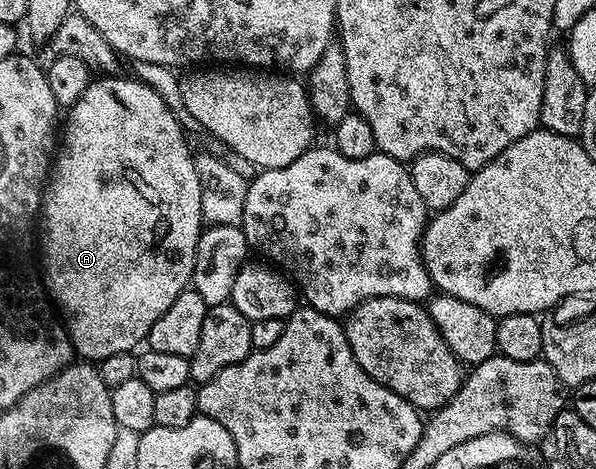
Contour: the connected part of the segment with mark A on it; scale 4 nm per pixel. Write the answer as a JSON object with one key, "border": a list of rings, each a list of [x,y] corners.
{"border":[[[102,75],[99,79],[91,80],[90,86],[84,91],[84,95],[80,95],[80,99],[76,104],[69,106],[67,115],[64,117],[64,128],[60,133],[60,148],[57,150],[56,156],[52,161],[52,168],[48,174],[48,180],[44,186],[42,195],[42,207],[40,210],[40,225],[46,230],[41,230],[40,237],[46,242],[40,245],[40,272],[44,278],[46,292],[52,298],[53,304],[60,310],[61,316],[64,318],[66,332],[70,334],[70,341],[74,344],[74,352],[79,358],[85,359],[90,363],[100,363],[104,359],[108,359],[108,355],[120,355],[121,353],[134,353],[145,342],[148,331],[152,327],[152,323],[156,323],[156,319],[160,319],[160,315],[164,315],[164,311],[168,311],[168,307],[172,307],[176,295],[180,295],[191,284],[194,276],[194,260],[196,259],[196,247],[198,239],[202,236],[204,222],[202,220],[202,212],[200,211],[201,199],[201,181],[198,178],[196,167],[194,166],[195,154],[190,153],[190,145],[186,142],[186,137],[182,134],[182,125],[178,122],[179,118],[164,103],[164,99],[160,99],[160,95],[156,95],[156,91],[151,85],[145,85],[142,81],[135,81],[133,76],[126,77],[106,77],[110,75]]]}

